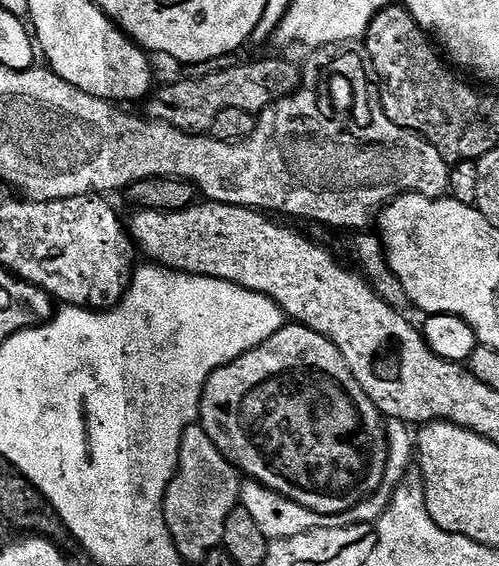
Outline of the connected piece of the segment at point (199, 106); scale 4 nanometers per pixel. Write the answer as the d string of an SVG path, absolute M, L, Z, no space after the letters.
M249 60L246 64L233 64L230 68L209 72L206 76L174 79L165 84L166 88L158 87L144 101L143 112L150 120L162 120L184 132L205 134L223 110L247 110L259 114L276 100L296 92L301 86L301 74L302 69L289 60Z

